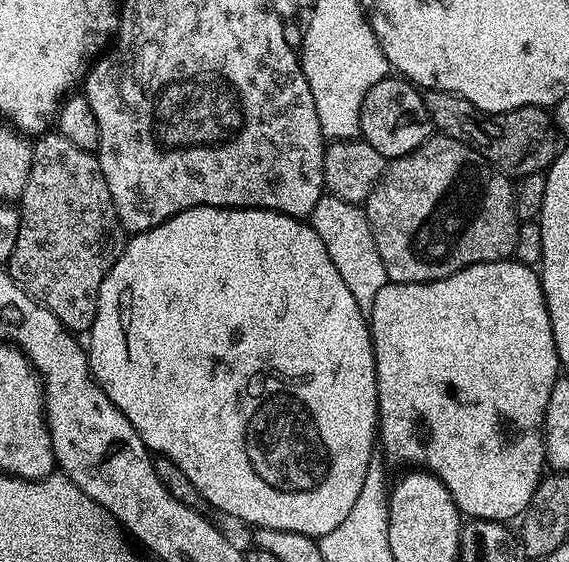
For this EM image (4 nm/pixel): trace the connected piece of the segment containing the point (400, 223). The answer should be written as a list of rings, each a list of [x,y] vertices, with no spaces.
[[[432,134],[419,148],[412,150],[412,154],[402,156],[399,160],[389,161],[385,172],[382,173],[382,179],[372,189],[364,205],[366,217],[372,226],[372,238],[376,238],[376,250],[380,250],[380,258],[384,262],[387,281],[391,284],[427,284],[433,280],[448,278],[473,264],[513,257],[520,223],[518,212],[514,208],[514,189],[515,185],[509,179],[504,178],[503,173],[499,172],[494,165],[488,164],[474,148],[468,147],[456,138],[448,138],[441,134]]]

